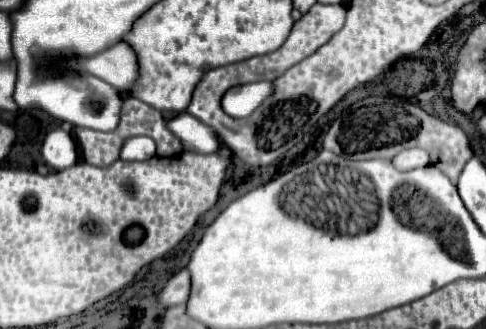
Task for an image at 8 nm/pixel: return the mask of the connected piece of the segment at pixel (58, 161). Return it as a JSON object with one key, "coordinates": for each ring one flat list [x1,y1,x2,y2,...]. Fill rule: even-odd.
{"coordinates":[[55,128,53,132,49,132,45,136,41,154,43,154,43,160,47,162,47,166,53,170,63,170,77,162,75,140,71,138,71,134,67,134,61,128]]}

